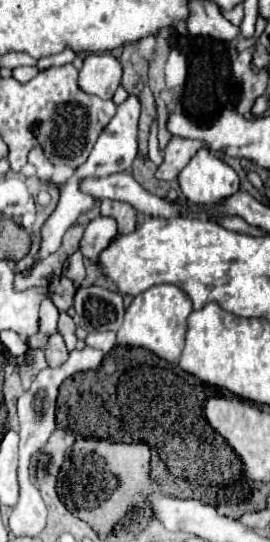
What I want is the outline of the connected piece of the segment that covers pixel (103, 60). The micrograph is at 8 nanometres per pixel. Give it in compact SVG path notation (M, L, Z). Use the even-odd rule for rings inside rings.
M110 52L90 54L80 70L80 88L100 98L112 98L122 80L122 62Z

